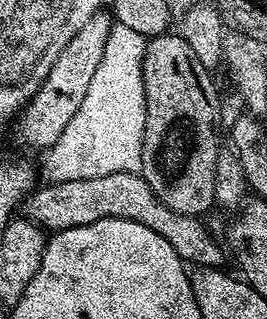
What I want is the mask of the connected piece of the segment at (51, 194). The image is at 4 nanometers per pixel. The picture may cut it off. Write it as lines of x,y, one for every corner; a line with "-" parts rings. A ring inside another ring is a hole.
118,172
105,174
101,178
77,178
77,182
47,182
44,185
44,188
36,187
26,197
25,216
48,233
69,230
73,226
89,226
89,222
101,222
109,218
136,220
141,222
141,226
149,226
149,230
161,234
161,238
165,238
165,242
169,242
169,246
173,246
173,250
177,250
185,262
205,268
217,268
224,263
224,249
221,244
219,249
218,242
207,233
206,226
202,224
204,221
197,216
186,216
169,210
169,206
165,206
165,202
153,194
139,172

